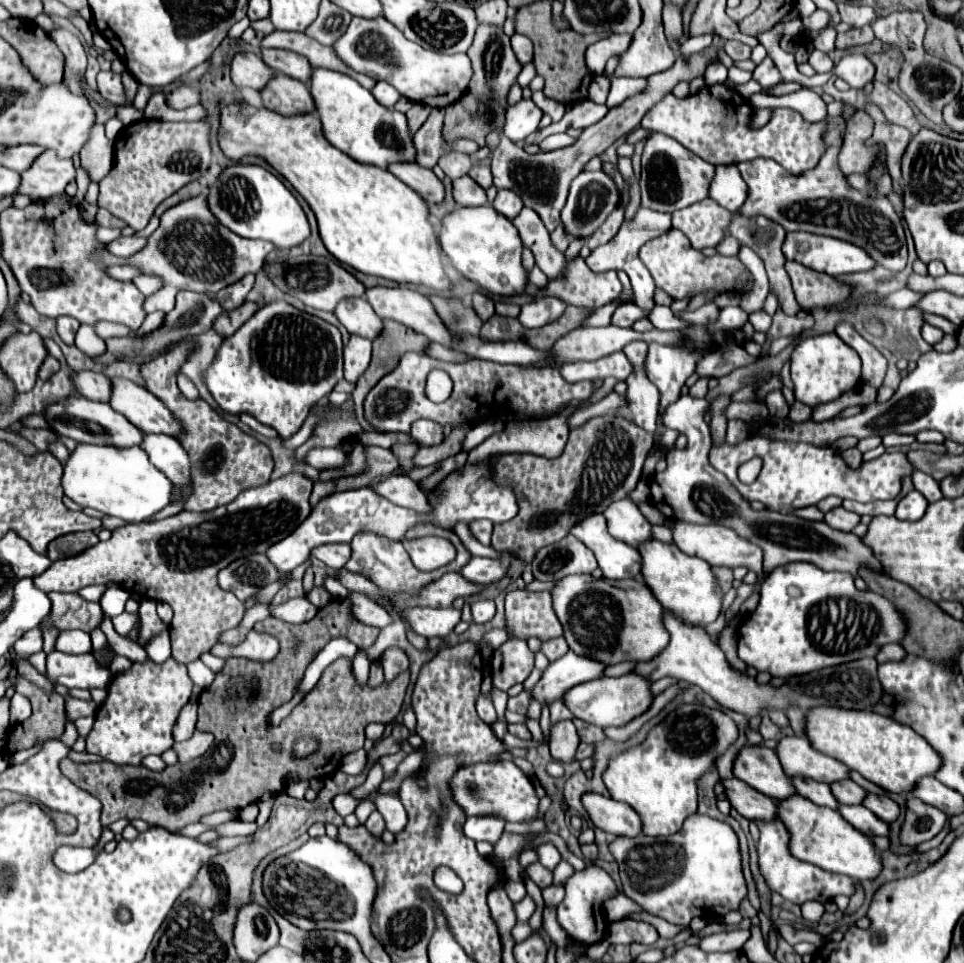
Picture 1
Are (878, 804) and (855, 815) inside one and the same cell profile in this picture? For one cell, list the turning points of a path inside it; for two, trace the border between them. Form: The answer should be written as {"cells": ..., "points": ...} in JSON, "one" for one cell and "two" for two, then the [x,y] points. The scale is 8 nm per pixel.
{"cells":"two","points":[[862,804],[866,809],[872,811],[878,819],[888,824]]}

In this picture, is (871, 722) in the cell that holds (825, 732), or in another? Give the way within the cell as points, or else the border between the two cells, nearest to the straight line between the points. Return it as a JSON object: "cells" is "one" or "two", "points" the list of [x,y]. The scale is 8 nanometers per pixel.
{"cells":"one","points":[[836,722]]}

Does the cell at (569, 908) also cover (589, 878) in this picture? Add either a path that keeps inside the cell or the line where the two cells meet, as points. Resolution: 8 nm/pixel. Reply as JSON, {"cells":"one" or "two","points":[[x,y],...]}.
{"cells":"one","points":[[573,890]]}

